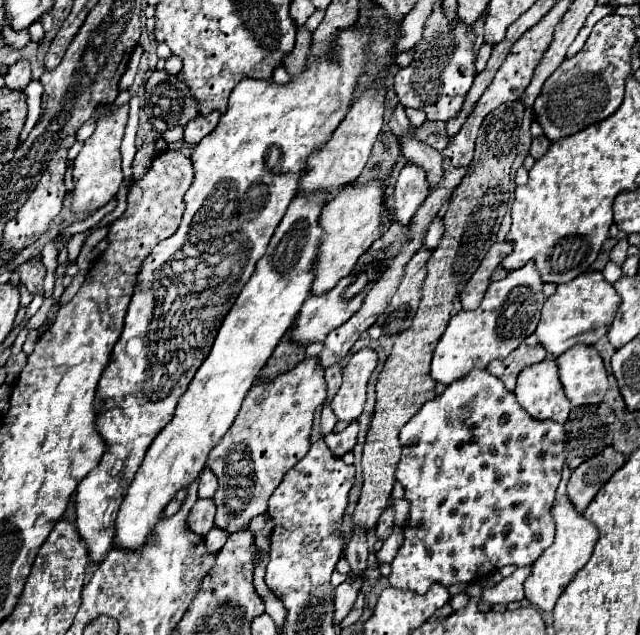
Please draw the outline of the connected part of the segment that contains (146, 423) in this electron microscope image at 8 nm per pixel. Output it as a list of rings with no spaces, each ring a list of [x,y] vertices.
[[[359,23],[341,29],[331,41],[333,53],[327,57],[307,57],[303,71],[297,77],[291,77],[285,85],[273,81],[259,85],[259,81],[253,83],[253,79],[241,79],[233,89],[229,107],[221,115],[215,131],[201,139],[201,143],[193,149],[191,161],[195,179],[185,193],[183,221],[179,229],[169,239],[161,241],[143,263],[129,303],[123,333],[113,347],[111,361],[97,387],[99,397],[105,403],[97,419],[97,429],[105,439],[107,449],[99,465],[79,483],[75,497],[75,525],[87,545],[91,563],[99,563],[113,549],[115,517],[137,469],[143,463],[145,451],[159,431],[171,421],[179,397],[187,391],[195,371],[209,355],[219,323],[233,307],[243,283],[251,277],[255,263],[265,253],[289,201],[299,191],[299,179],[307,169],[307,157],[327,141],[331,131],[345,117],[353,101],[357,79],[369,59],[373,33],[373,27]]]

